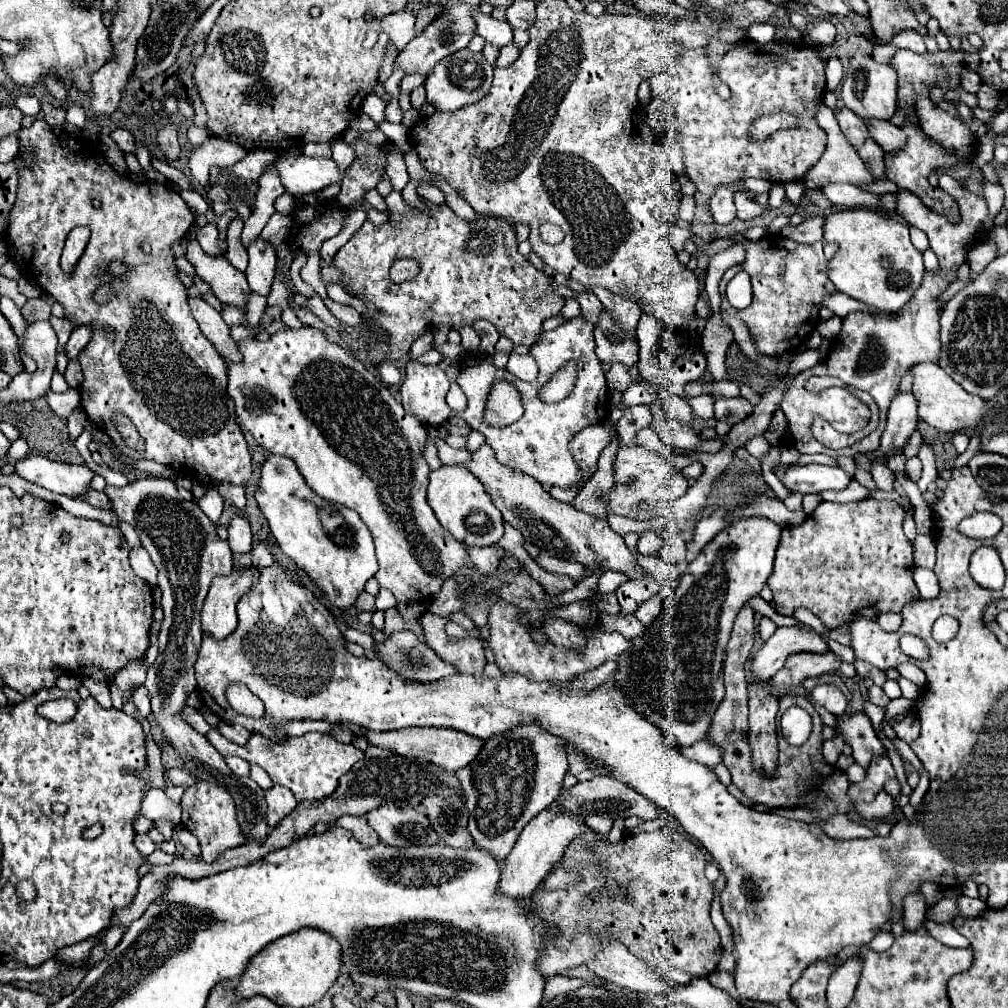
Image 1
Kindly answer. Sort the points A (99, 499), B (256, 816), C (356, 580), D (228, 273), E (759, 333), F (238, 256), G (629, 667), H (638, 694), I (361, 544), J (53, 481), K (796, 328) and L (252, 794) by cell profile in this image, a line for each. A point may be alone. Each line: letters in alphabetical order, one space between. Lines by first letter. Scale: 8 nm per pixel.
A
B L
C I
D
E K
F
G H
J

